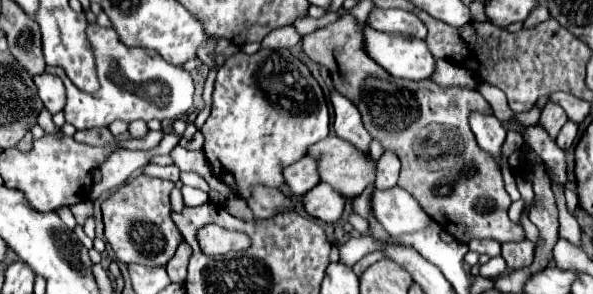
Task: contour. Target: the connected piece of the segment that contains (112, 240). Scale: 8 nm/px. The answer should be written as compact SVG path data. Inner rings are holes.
M141 173L131 183L115 191L103 205L105 239L115 251L115 257L123 263L141 263L147 267L163 267L175 255L179 243L183 241L179 229L171 219L169 193L175 183L149 177Z

